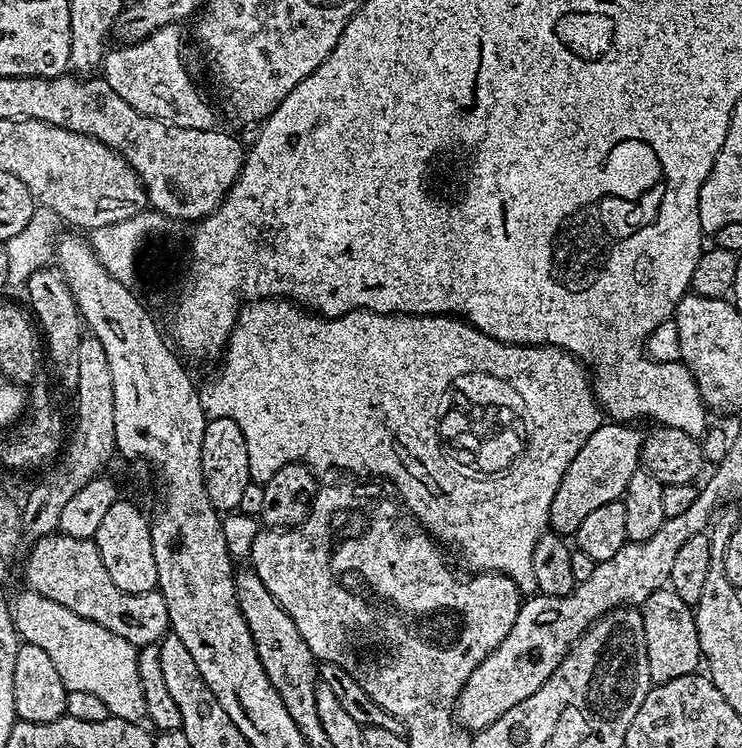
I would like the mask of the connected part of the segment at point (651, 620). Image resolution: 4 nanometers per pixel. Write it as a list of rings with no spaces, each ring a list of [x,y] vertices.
[[[670,586],[654,590],[640,608],[642,626],[646,630],[646,662],[650,662],[650,678],[653,685],[673,682],[683,675],[695,673],[701,667],[702,657],[695,630],[693,605],[682,602]]]

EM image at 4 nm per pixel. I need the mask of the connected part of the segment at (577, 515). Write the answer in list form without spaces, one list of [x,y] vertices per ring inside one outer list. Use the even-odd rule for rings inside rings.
[[[628,422],[601,423],[600,428],[586,438],[586,446],[574,454],[574,462],[570,462],[566,474],[562,474],[558,494],[554,494],[554,502],[550,502],[548,528],[556,535],[571,537],[598,506],[606,506],[606,502],[623,497],[630,478],[640,468],[645,433],[636,428],[639,427]]]

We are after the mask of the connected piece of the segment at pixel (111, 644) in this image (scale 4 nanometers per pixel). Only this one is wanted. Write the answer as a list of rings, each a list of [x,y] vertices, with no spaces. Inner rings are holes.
[[[31,590],[23,591],[10,604],[21,641],[46,650],[69,692],[94,694],[106,706],[109,717],[141,723],[148,711],[146,698],[142,698],[142,682],[138,682],[137,645],[118,638],[118,634],[110,634],[98,622],[74,614],[74,610],[66,610],[66,606],[58,606],[58,602],[50,602],[50,598]]]

